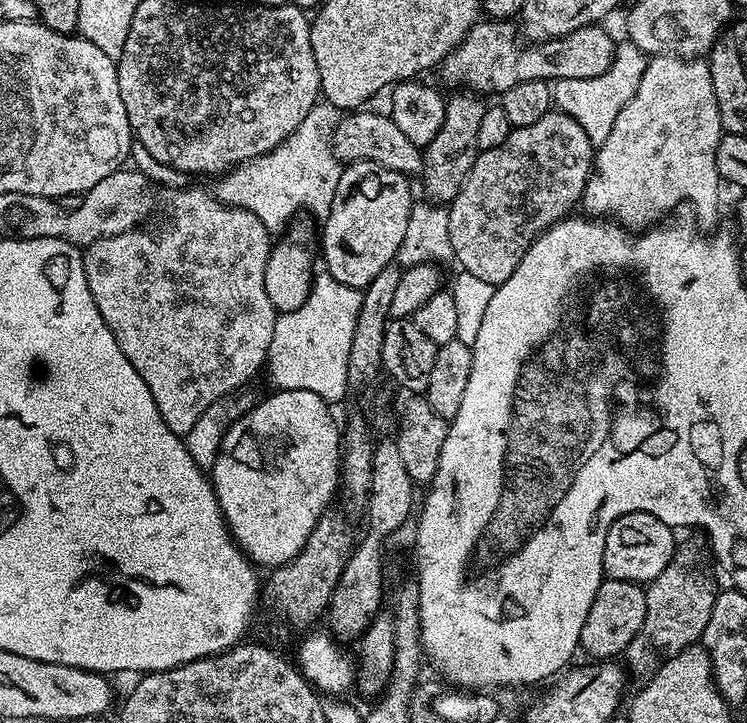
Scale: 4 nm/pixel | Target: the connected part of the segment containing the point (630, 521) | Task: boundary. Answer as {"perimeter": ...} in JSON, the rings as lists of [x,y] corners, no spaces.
{"perimeter":[[[631,512],[615,520],[606,534],[604,543],[604,571],[610,580],[647,582],[658,578],[678,547],[677,533],[654,514]]]}

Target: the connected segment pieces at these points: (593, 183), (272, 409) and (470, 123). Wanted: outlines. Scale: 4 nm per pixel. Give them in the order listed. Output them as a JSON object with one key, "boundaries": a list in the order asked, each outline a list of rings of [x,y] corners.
{"boundaries":[[[[675,54],[651,57],[634,98],[622,106],[606,142],[595,149],[592,173],[584,187],[582,208],[593,217],[607,218],[629,229],[640,230],[663,221],[667,212],[674,211],[679,204],[689,200],[696,211],[695,223],[708,230],[720,212],[722,181],[716,165],[716,151],[723,132],[724,123],[720,120],[708,60],[681,58]]],[[[286,388],[273,393],[229,426],[221,439],[217,458],[210,464],[212,489],[216,491],[218,506],[236,545],[253,565],[265,564],[268,570],[289,564],[301,552],[306,538],[310,538],[314,526],[329,507],[328,448],[338,444],[338,424],[336,428],[335,418],[328,413],[329,401],[310,390]]],[[[456,90],[453,96],[445,99],[446,116],[442,118],[442,126],[438,134],[434,134],[434,142],[422,149],[424,154],[424,192],[429,201],[437,205],[447,206],[452,203],[458,190],[466,182],[470,170],[478,155],[478,125],[482,123],[482,114],[486,104],[481,97],[471,90]]]]}

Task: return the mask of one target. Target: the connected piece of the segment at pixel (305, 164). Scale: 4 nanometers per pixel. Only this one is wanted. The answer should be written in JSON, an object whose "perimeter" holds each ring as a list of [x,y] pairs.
{"perimeter":[[[318,102],[302,118],[296,132],[288,135],[282,143],[274,150],[262,154],[253,160],[247,160],[237,164],[235,168],[229,168],[223,176],[215,181],[215,195],[224,204],[231,205],[232,208],[245,208],[262,221],[262,226],[273,234],[280,234],[293,223],[294,217],[305,208],[308,212],[313,212],[317,218],[327,216],[330,206],[334,202],[334,190],[338,190],[338,178],[342,171],[341,161],[337,160],[332,152],[332,131],[342,119],[341,109],[336,108],[327,102]]]}

